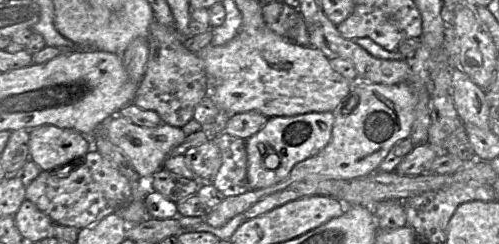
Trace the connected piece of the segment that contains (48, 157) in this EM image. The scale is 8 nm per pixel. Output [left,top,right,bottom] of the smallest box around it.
[29,125,93,171]

